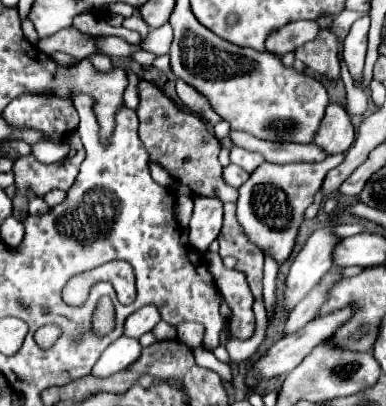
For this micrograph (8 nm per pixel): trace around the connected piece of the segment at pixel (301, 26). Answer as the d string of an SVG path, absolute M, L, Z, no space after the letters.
M297 20L297 22L287 24L285 28L279 28L279 30L271 32L271 36L267 36L267 40L265 40L265 48L269 52L273 52L273 54L283 56L285 52L295 50L301 44L315 38L317 32L319 32L317 22L313 22L313 20Z

